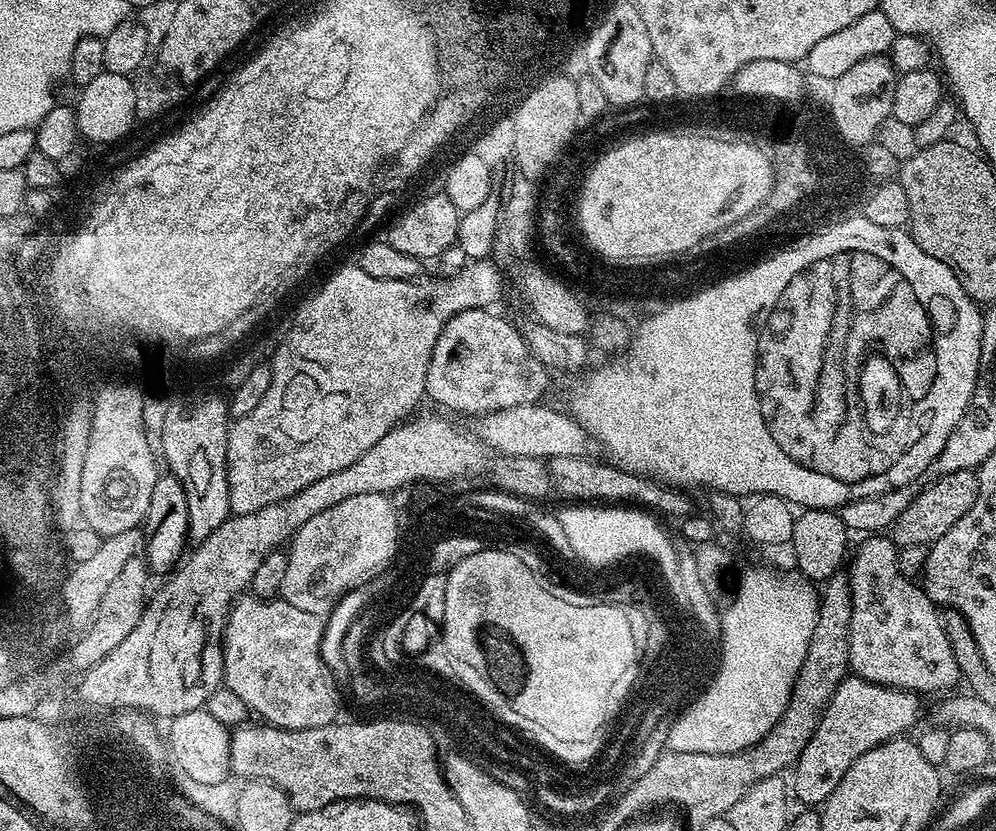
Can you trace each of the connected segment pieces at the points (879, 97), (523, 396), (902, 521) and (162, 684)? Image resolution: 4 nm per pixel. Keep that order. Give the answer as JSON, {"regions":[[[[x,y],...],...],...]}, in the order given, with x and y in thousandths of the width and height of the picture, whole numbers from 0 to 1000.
{"regions":[[[[886,66],[869,70],[865,75],[861,75],[861,79],[853,79],[853,84],[849,84],[849,89],[845,89],[845,94],[836,96],[833,128],[838,131],[839,144],[844,159],[847,159],[847,164],[860,173],[867,174],[877,172],[881,167],[880,158],[888,148],[893,148],[896,138],[896,114],[900,107],[901,95],[902,88],[897,82],[896,73],[892,71],[891,66]]],[[[470,371],[456,378],[440,402],[426,469],[431,483],[451,491],[446,492],[451,497],[467,496],[481,503],[489,496],[543,485],[550,467],[550,451],[551,444],[533,425],[518,390],[497,380],[490,371]]],[[[974,563],[958,566],[958,570],[939,574],[935,581],[933,587],[925,586],[921,591],[914,609],[910,609],[910,614],[906,614],[906,619],[902,619],[902,623],[896,629],[894,647],[900,653],[901,661],[927,655],[937,656],[984,599],[984,574]]],[[[449,499],[446,501],[422,501],[419,505],[410,503],[393,515],[371,542],[346,564],[313,580],[293,598],[264,609],[258,616],[230,620],[223,633],[219,633],[219,638],[215,638],[196,656],[197,661],[190,667],[189,675],[186,679],[184,675],[166,697],[170,698],[158,710],[157,718],[154,722],[152,718],[146,726],[135,758],[100,797],[79,815],[74,828],[77,840],[82,846],[89,847],[89,853],[92,854],[142,852],[145,857],[154,857],[157,860],[154,863],[157,864],[172,864],[196,852],[204,852],[211,835],[222,827],[225,816],[223,767],[229,734],[238,718],[252,704],[255,686],[259,686],[267,667],[278,663],[281,656],[292,651],[297,639],[307,633],[307,628],[311,628],[315,619],[331,614],[331,609],[339,609],[339,604],[347,604],[347,599],[359,599],[359,594],[395,594],[401,587],[418,582],[421,578],[458,578],[461,573],[478,568],[485,561],[487,535],[475,521],[474,526],[472,521],[465,520],[460,511],[449,505]]]]}

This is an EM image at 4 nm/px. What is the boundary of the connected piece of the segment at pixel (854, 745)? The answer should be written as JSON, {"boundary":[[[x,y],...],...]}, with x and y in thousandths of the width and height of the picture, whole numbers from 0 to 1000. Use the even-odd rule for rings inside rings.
{"boundary":[[[858,811],[848,813],[841,830],[837,830],[837,840],[833,840],[831,852],[825,859],[813,893],[809,893],[809,903],[805,903],[798,917],[797,928],[794,930],[795,939],[793,937],[793,948],[798,961],[800,958],[807,970],[826,969],[827,964],[833,960],[833,955],[837,955],[837,946],[845,941],[849,927],[853,927],[853,922],[861,911],[872,905],[874,900],[881,900],[883,895],[915,882],[912,880],[924,866],[924,842],[925,839],[921,834],[911,833],[909,828],[891,828]]]}

